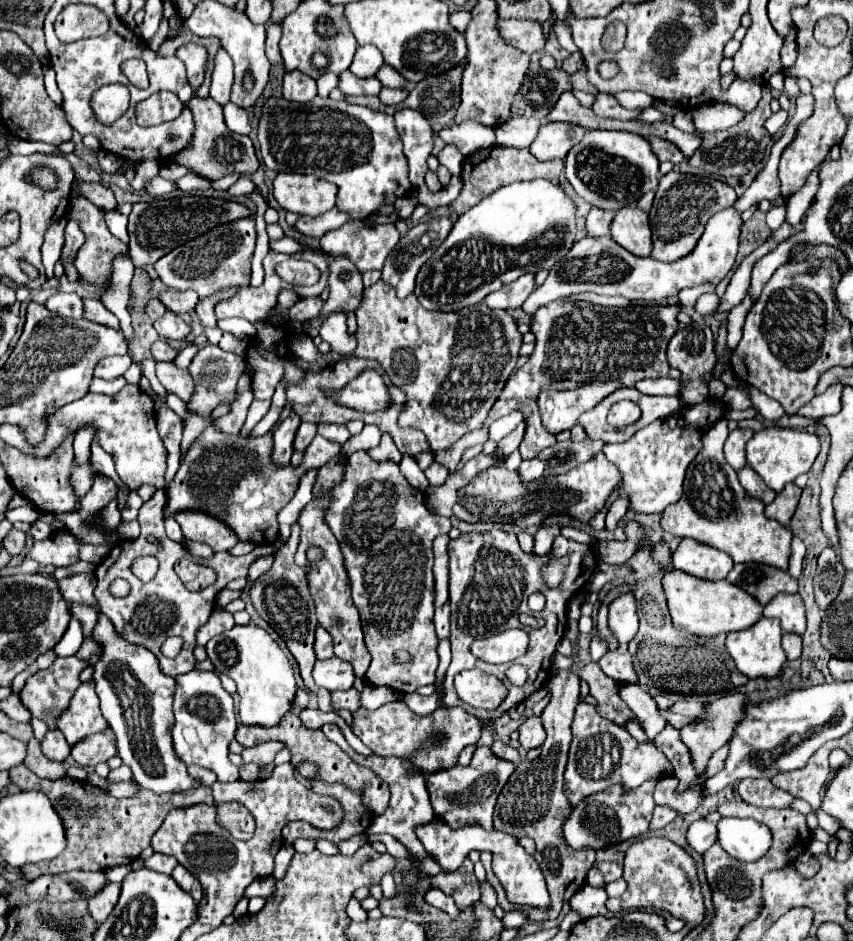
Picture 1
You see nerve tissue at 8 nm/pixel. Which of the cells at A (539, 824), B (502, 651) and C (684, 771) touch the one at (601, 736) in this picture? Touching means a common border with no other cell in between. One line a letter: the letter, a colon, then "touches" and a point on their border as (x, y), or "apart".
A: touches (567, 757)
B: apart
C: touches (665, 756)

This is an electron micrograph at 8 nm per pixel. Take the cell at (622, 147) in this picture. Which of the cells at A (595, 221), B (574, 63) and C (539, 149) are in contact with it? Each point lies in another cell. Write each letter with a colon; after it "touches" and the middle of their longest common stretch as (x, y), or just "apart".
A: touches (603, 208)
B: apart
C: touches (575, 145)

